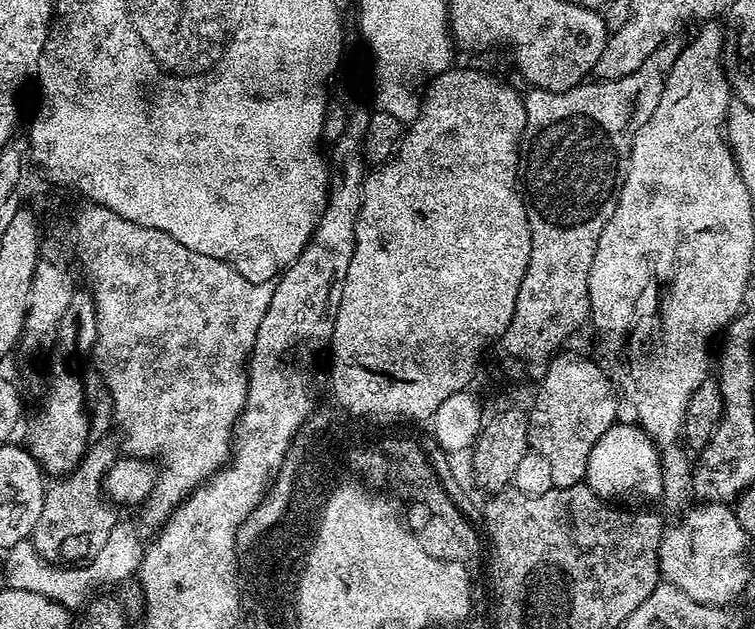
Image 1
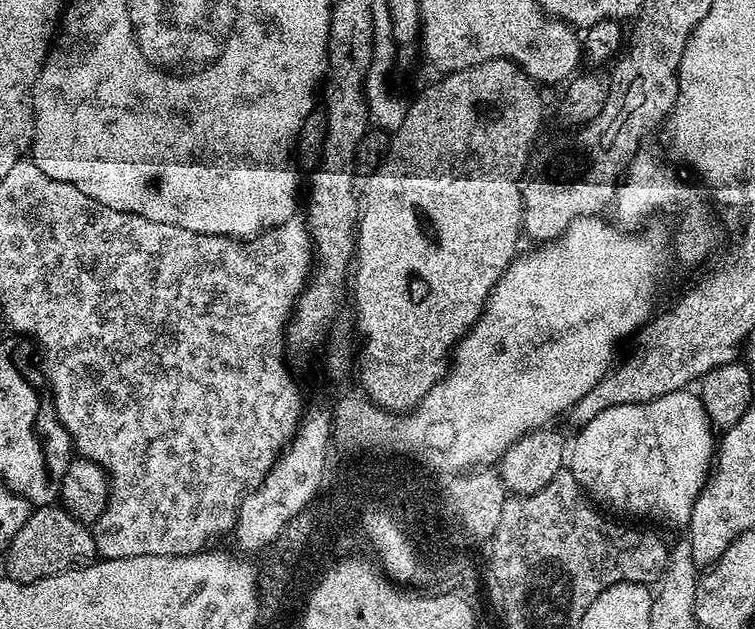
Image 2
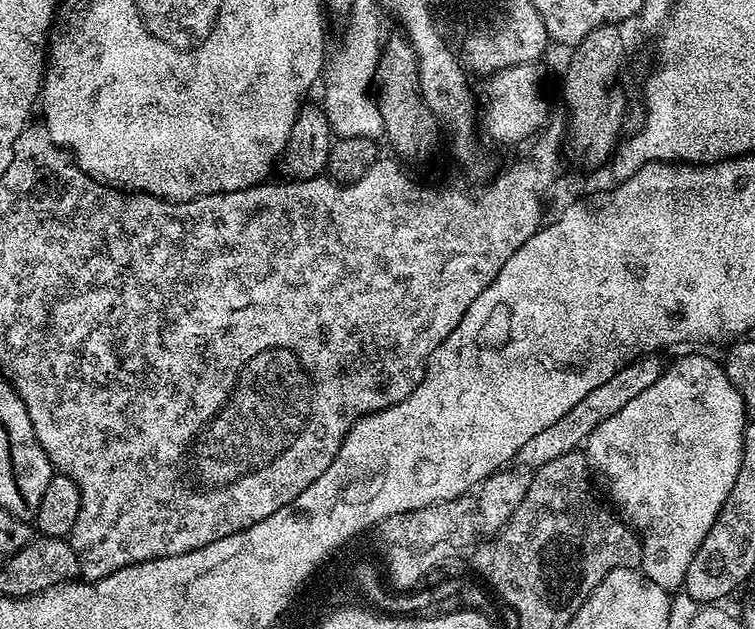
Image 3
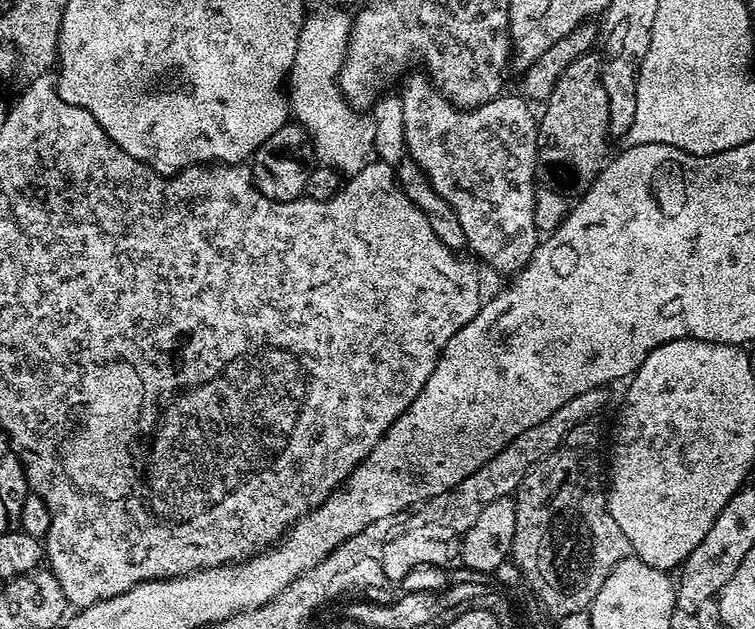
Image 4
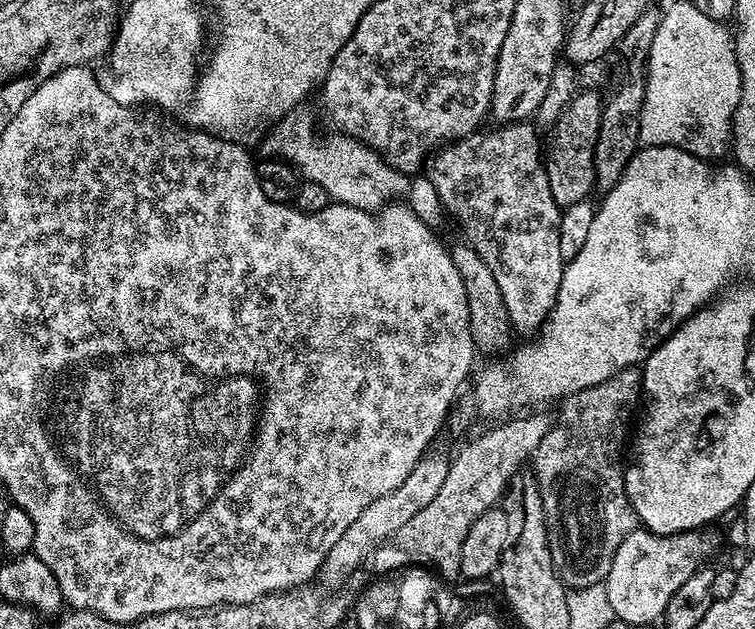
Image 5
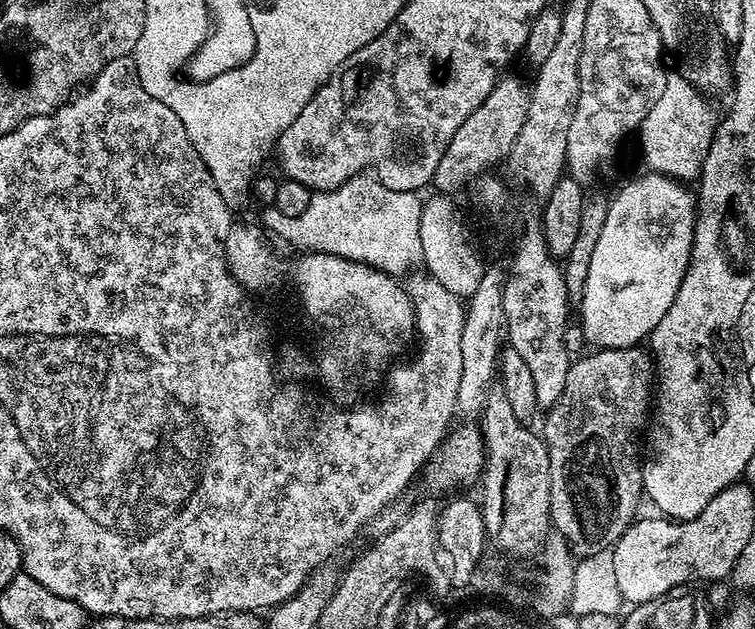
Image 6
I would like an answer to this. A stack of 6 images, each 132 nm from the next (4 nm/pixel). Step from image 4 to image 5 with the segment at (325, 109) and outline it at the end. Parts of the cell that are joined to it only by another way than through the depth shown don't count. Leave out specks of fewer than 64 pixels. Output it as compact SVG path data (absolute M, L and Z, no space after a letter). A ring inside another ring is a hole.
M304 107L293 108L273 123L276 125L272 132L266 133L260 144L261 150L268 155L265 157L279 157L281 161L295 166L302 173L303 179L318 182L318 186L323 186L335 203L351 208L361 208L367 212L380 210L407 193L409 177L403 172L397 172L379 152L368 148L361 140L343 134L331 134L325 140L315 136L312 133L312 112Z

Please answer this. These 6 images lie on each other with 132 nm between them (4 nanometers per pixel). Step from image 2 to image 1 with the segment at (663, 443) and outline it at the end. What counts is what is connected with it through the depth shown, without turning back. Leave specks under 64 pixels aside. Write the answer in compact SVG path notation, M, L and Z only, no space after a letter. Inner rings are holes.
M617 422L612 425L598 442L594 442L594 448L590 450L590 456L586 462L586 474L584 475L588 488L594 490L600 499L605 502L620 502L616 500L652 500L661 495L663 490L662 466L660 465L660 449L653 443L648 433L636 422Z

